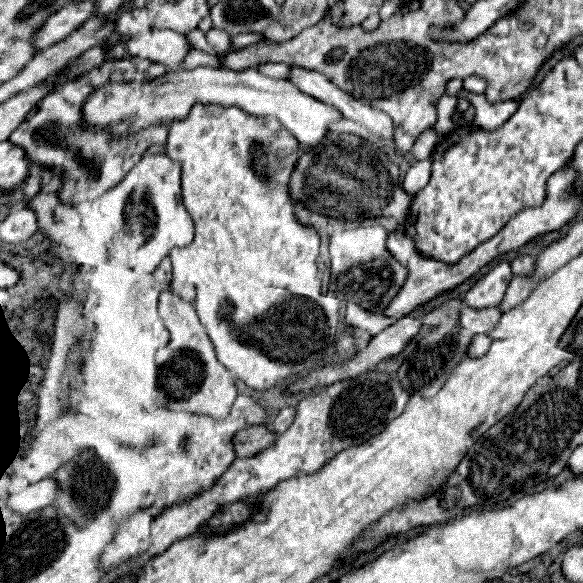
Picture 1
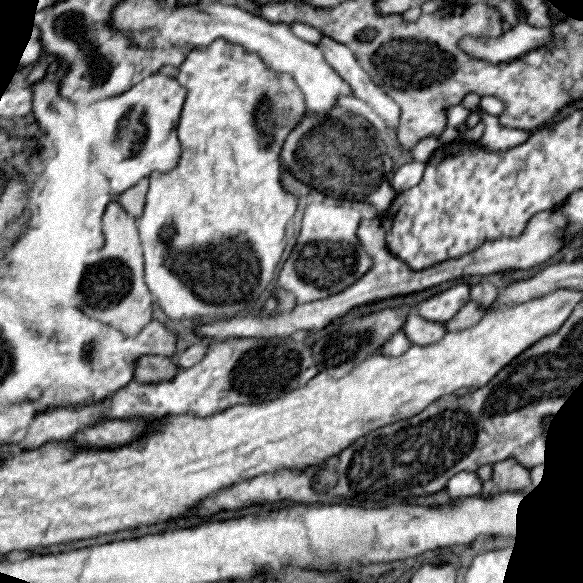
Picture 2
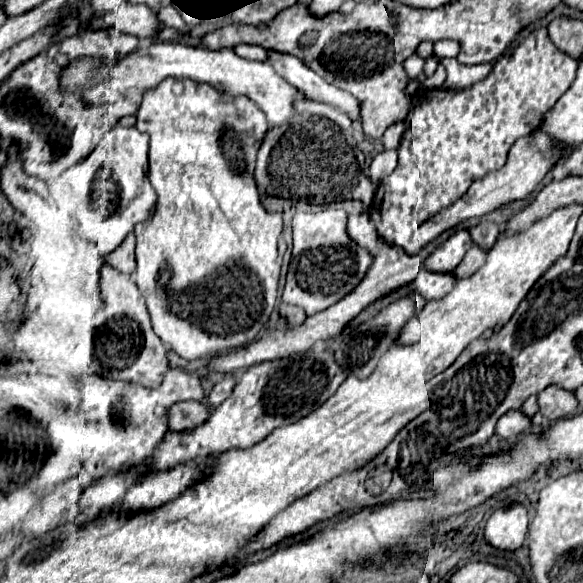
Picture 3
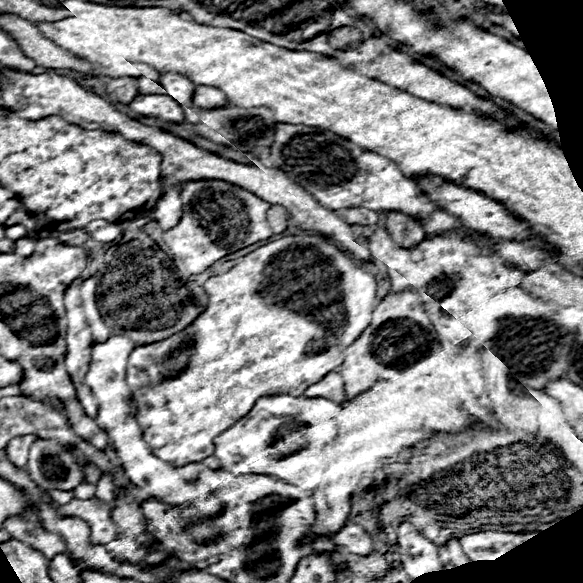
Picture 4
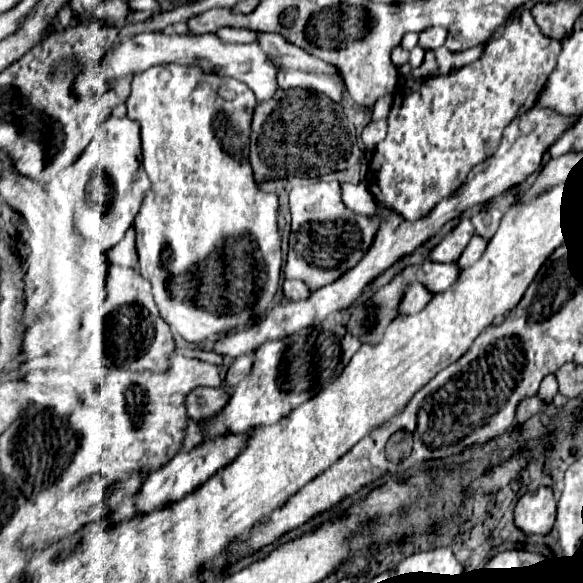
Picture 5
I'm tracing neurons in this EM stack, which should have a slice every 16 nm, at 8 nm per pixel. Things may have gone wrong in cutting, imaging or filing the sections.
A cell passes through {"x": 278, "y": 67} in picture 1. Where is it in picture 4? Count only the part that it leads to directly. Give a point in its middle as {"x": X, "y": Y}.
{"x": 90, "y": 406}

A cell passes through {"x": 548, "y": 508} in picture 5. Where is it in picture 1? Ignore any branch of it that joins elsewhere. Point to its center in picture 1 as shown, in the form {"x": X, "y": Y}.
{"x": 582, "y": 566}

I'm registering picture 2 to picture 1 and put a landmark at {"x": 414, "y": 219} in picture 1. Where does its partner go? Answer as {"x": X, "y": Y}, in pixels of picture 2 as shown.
{"x": 394, "y": 215}

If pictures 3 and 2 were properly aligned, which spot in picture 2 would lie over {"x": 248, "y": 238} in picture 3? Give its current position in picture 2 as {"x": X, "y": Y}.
{"x": 257, "y": 214}

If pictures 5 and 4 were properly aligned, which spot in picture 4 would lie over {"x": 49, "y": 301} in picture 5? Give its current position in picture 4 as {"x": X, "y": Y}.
{"x": 412, "y": 428}

